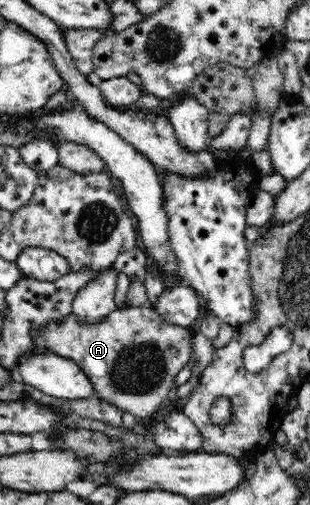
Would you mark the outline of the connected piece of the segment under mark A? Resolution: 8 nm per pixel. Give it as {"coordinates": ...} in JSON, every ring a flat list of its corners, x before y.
{"coordinates":[[152,307,117,308,101,322,82,325,70,312,59,324,32,332,37,347,73,359,89,376,102,401,140,419,156,413,175,385,178,371,190,363,192,346,187,328,168,323]]}

